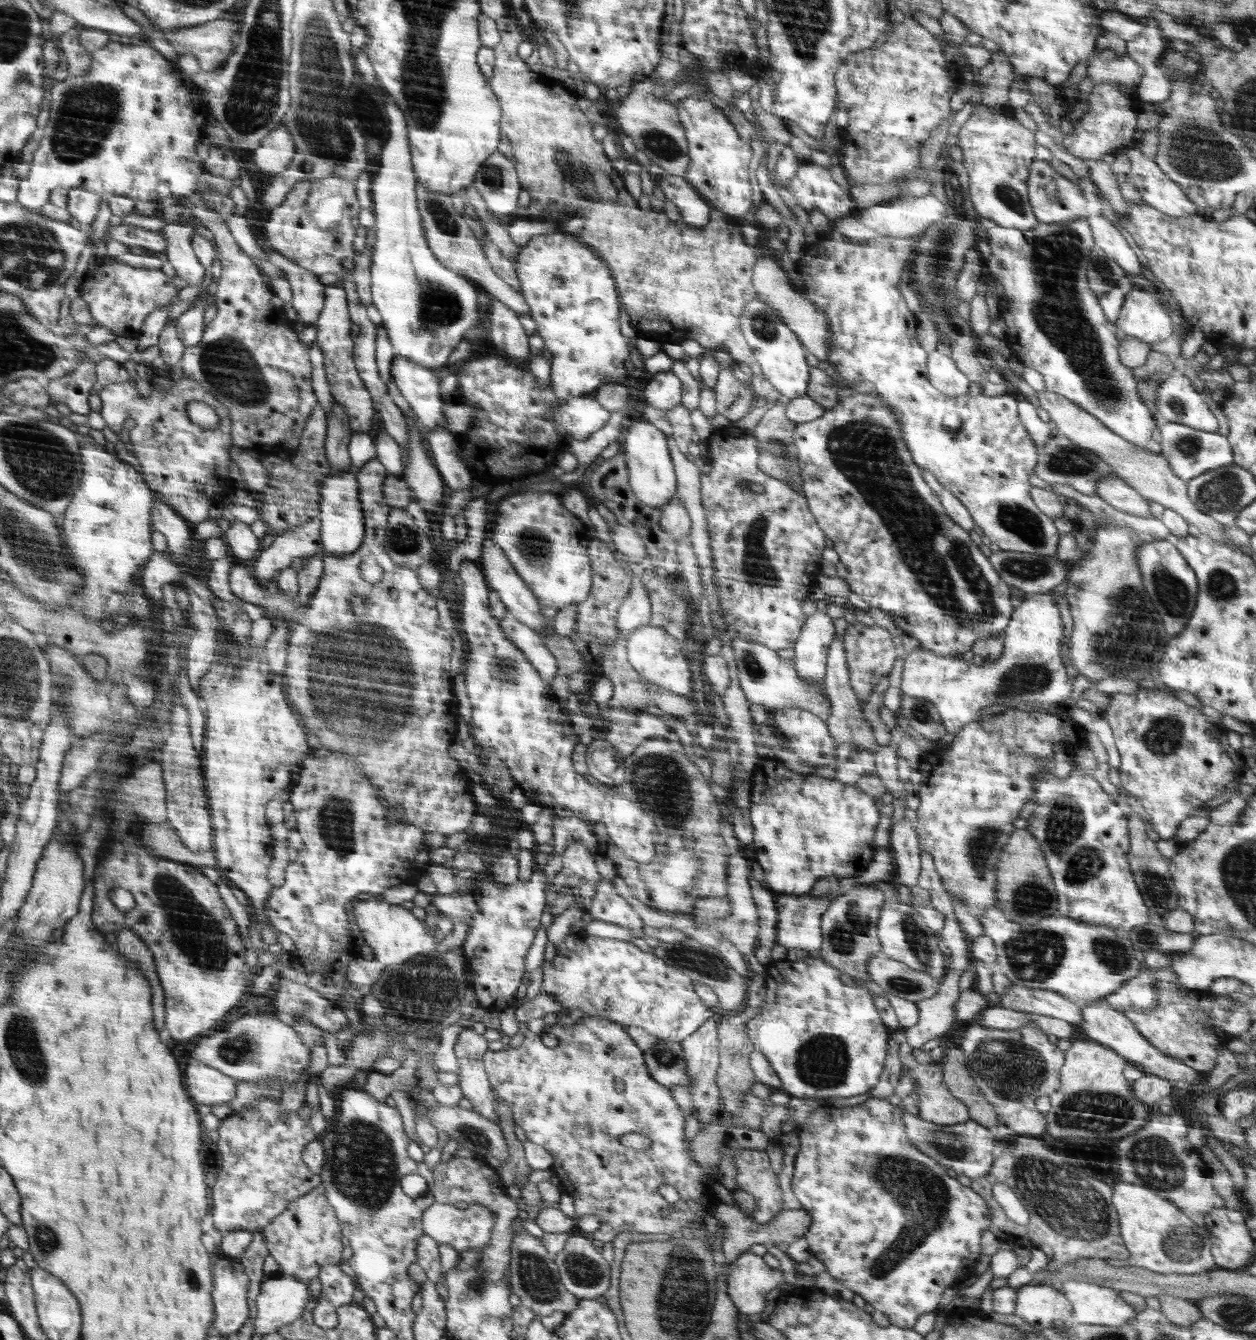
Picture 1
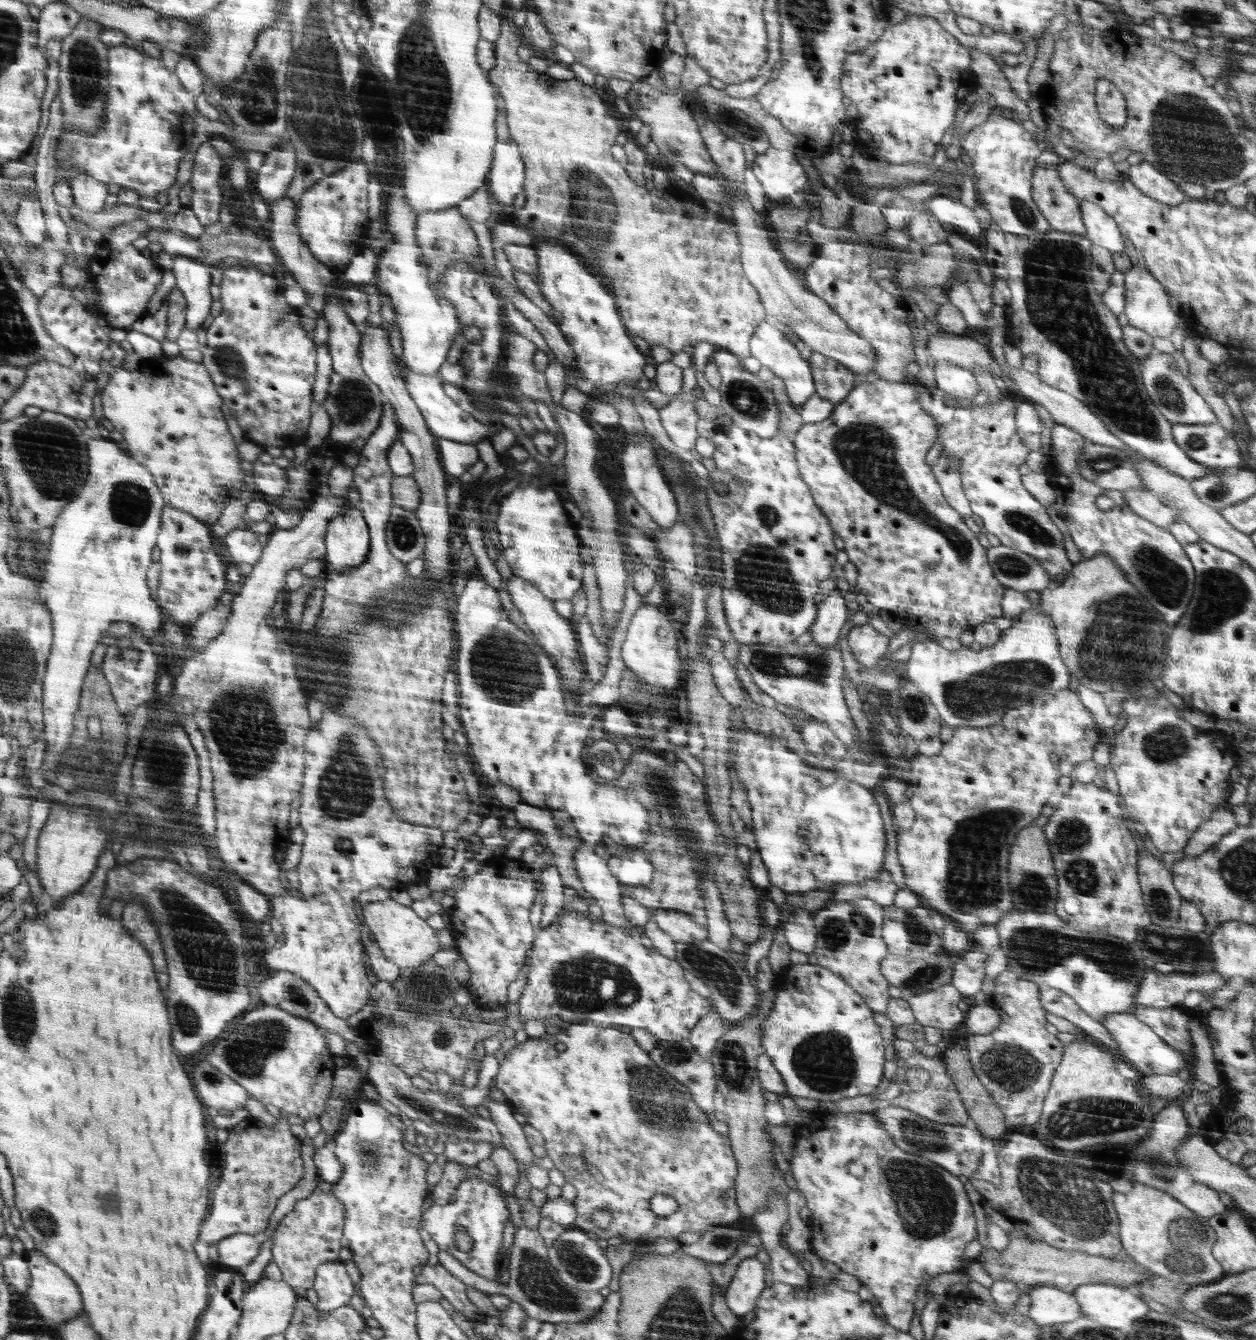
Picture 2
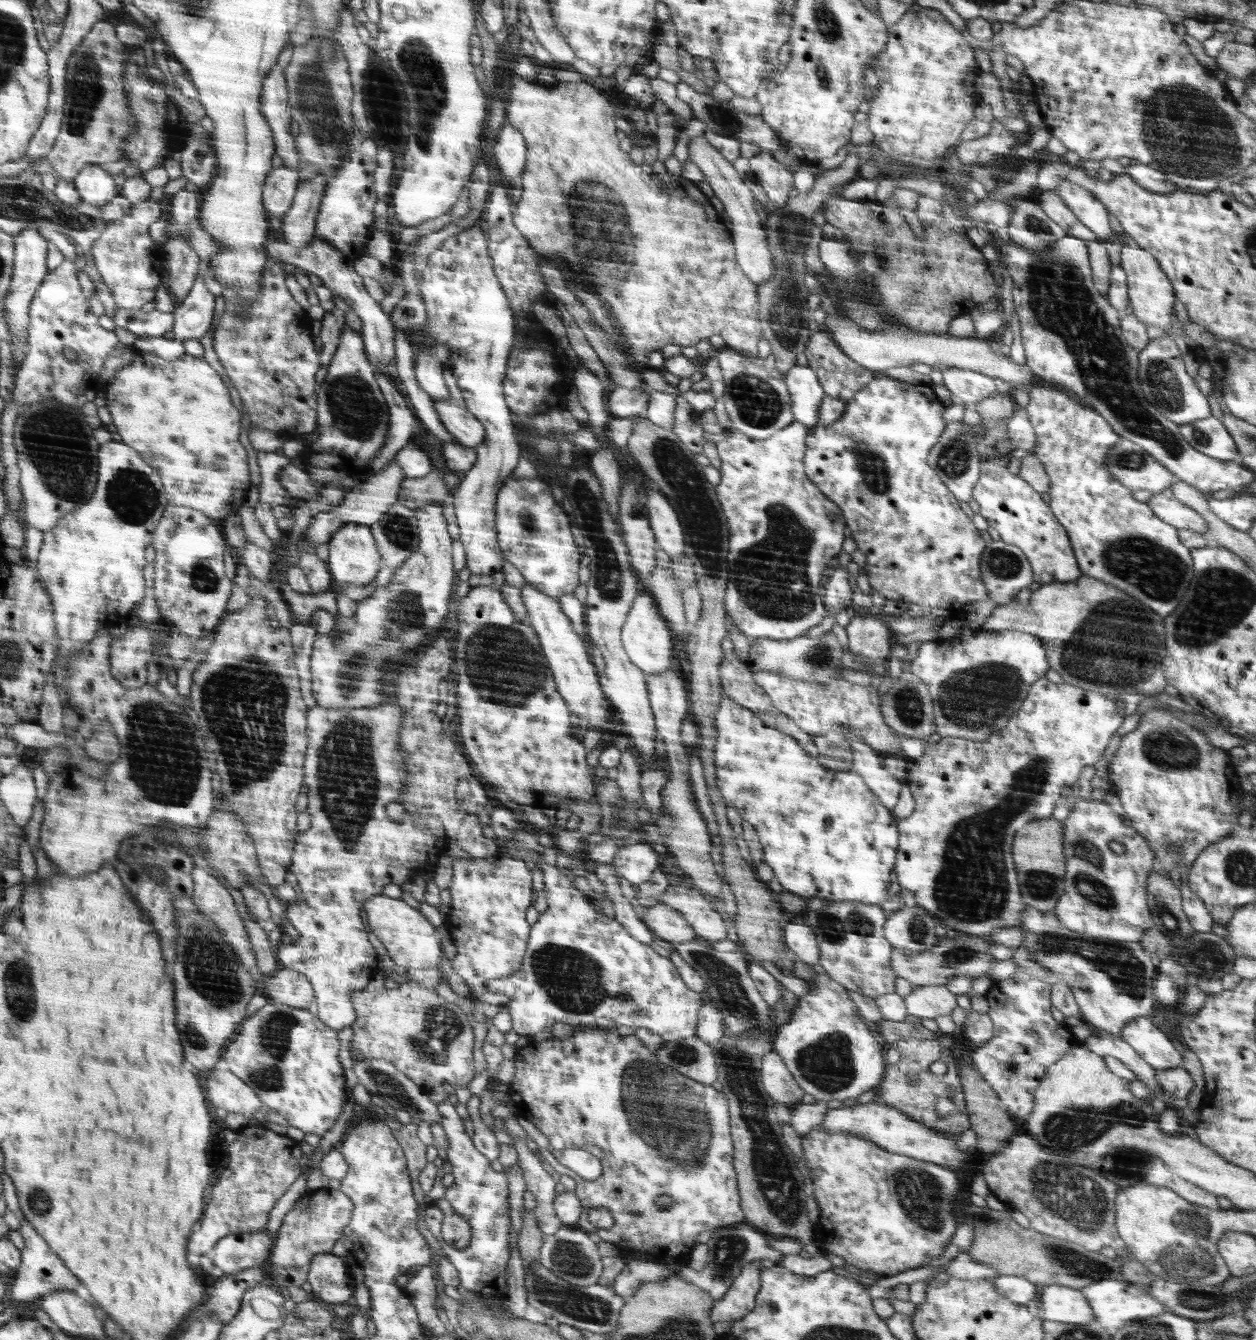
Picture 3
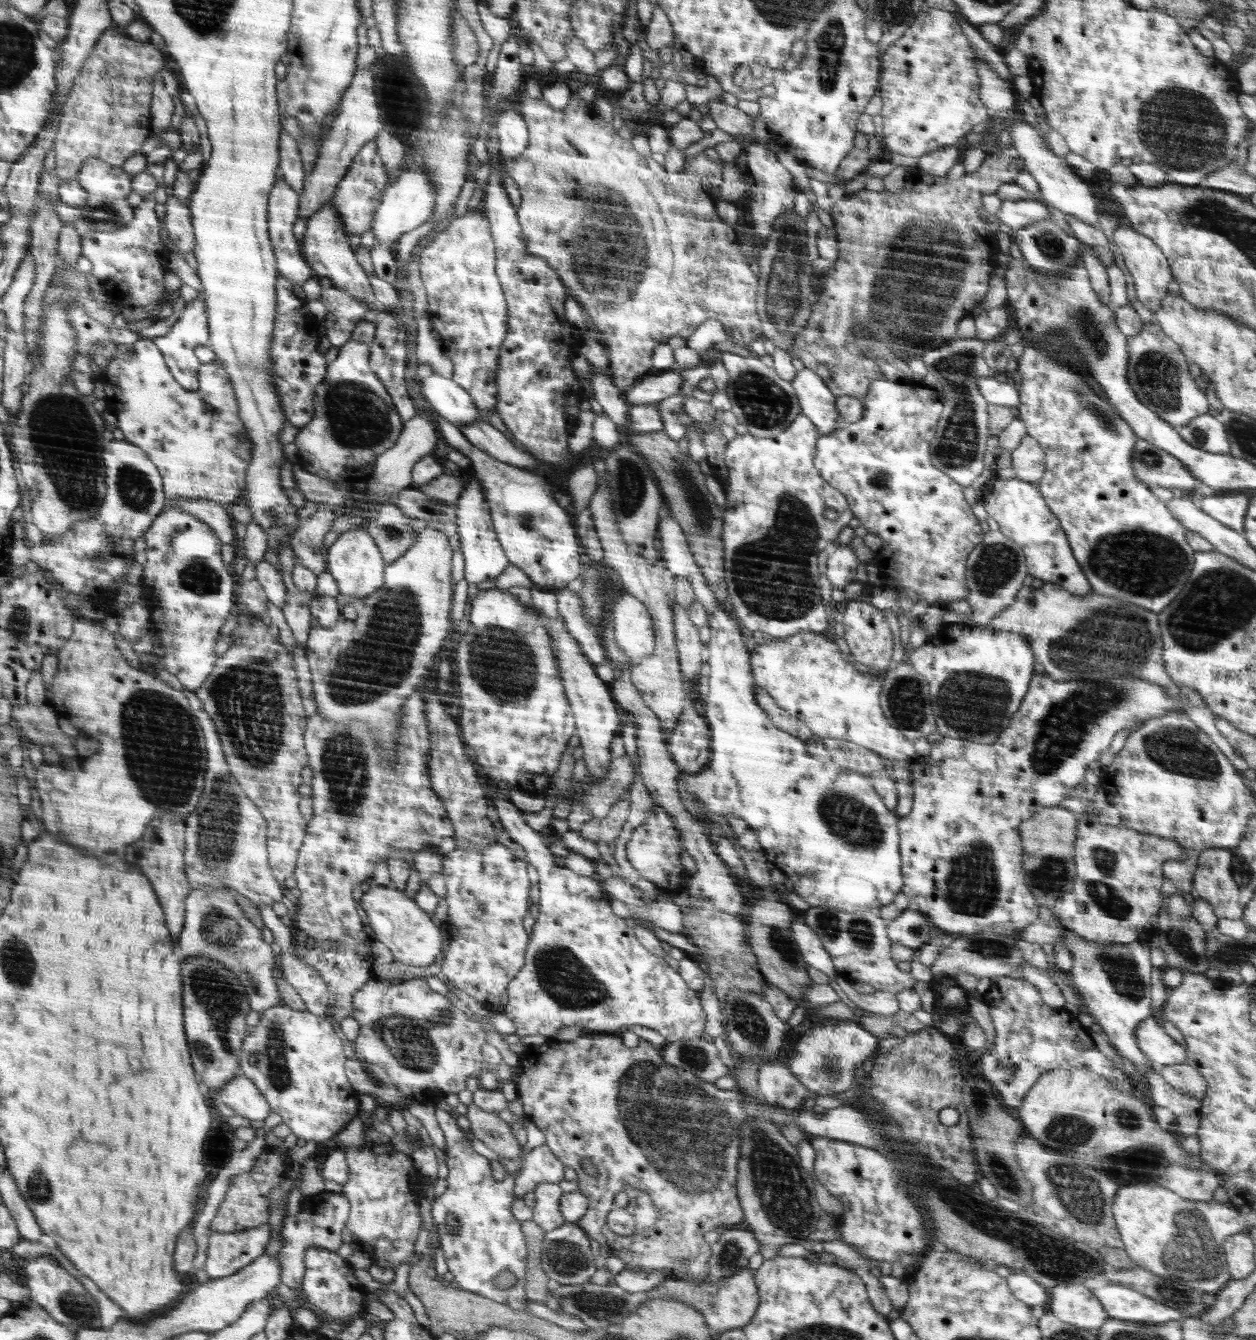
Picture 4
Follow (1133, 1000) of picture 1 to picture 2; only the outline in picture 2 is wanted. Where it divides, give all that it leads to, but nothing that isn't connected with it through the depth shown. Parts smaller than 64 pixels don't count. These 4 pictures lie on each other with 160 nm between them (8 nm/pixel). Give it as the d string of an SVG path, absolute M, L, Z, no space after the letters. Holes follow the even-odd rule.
M1148 969L1143 979L1140 990L1136 992L1135 1004L1159 1009L1182 1005L1191 991L1204 993L1222 989L1226 985L1226 979L1216 972L1163 974Z

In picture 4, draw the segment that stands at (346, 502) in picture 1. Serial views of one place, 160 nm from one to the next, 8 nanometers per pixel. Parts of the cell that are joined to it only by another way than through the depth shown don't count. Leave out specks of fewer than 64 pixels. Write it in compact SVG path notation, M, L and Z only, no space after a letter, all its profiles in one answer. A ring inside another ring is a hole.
M364 525L358 529L340 533L338 539L327 550L327 570L338 585L339 594L364 598L378 592L386 585L387 564L383 553Z

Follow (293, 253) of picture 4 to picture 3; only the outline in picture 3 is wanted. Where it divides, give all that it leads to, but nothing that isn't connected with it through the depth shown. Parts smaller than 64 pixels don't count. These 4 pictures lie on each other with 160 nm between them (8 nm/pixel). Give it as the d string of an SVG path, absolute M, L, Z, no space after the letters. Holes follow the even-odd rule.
M283 164L269 174L264 185L264 206L275 223L290 210L296 186L299 186L299 172L289 166Z

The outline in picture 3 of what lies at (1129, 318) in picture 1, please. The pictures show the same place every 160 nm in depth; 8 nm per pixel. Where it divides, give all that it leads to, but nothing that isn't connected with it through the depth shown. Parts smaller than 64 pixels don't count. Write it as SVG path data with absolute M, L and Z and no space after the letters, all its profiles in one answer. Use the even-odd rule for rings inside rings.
M1119 236L1119 240L1123 245L1120 266L1127 274L1127 283L1129 284L1127 286L1127 295L1129 296L1129 305L1132 306L1133 315L1147 326L1162 328L1175 340L1180 353L1184 357L1188 357L1193 352L1189 350L1187 342L1182 337L1178 338L1171 331L1171 314L1173 313L1175 292L1170 279L1158 266L1157 260L1147 250L1140 248L1131 238Z

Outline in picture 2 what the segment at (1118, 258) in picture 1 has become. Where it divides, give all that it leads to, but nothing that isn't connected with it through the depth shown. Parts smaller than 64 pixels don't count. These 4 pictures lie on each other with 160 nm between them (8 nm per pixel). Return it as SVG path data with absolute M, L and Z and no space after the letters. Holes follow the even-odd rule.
M1080 200L1079 205L1090 242L1111 253L1124 253L1124 235L1114 218L1097 203Z

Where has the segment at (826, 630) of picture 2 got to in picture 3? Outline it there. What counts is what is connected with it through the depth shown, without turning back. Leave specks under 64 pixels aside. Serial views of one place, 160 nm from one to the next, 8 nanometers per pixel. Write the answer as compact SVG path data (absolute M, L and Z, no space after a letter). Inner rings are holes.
M836 566L830 571L829 581L825 583L826 594L824 602L828 612L838 614L852 604L852 593L848 583L848 571L846 566Z

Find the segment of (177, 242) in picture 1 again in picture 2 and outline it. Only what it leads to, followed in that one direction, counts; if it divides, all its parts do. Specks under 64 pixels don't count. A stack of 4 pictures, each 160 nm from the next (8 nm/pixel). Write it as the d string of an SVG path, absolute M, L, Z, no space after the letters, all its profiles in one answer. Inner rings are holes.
M190 257L173 259L171 271L176 278L177 289L187 300L185 328L196 331L209 321L213 301L209 289L212 284L211 267Z

